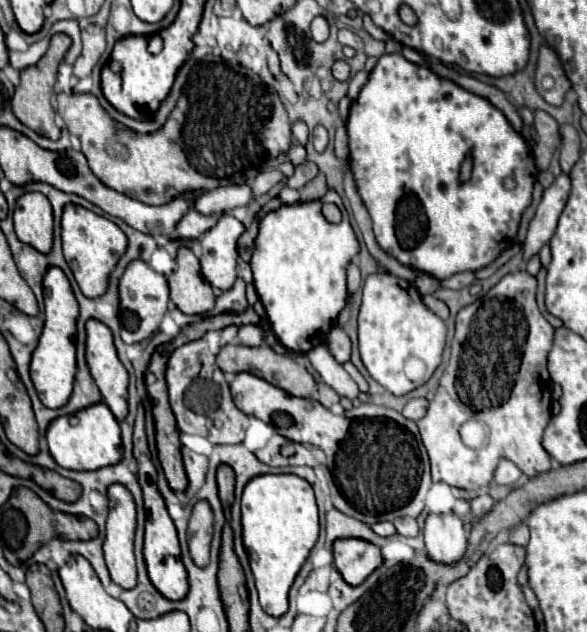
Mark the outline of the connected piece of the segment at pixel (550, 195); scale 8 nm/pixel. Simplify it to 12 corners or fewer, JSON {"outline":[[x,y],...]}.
{"outline":[[570,178],[544,190],[526,234],[524,262],[548,244],[568,200]]}

